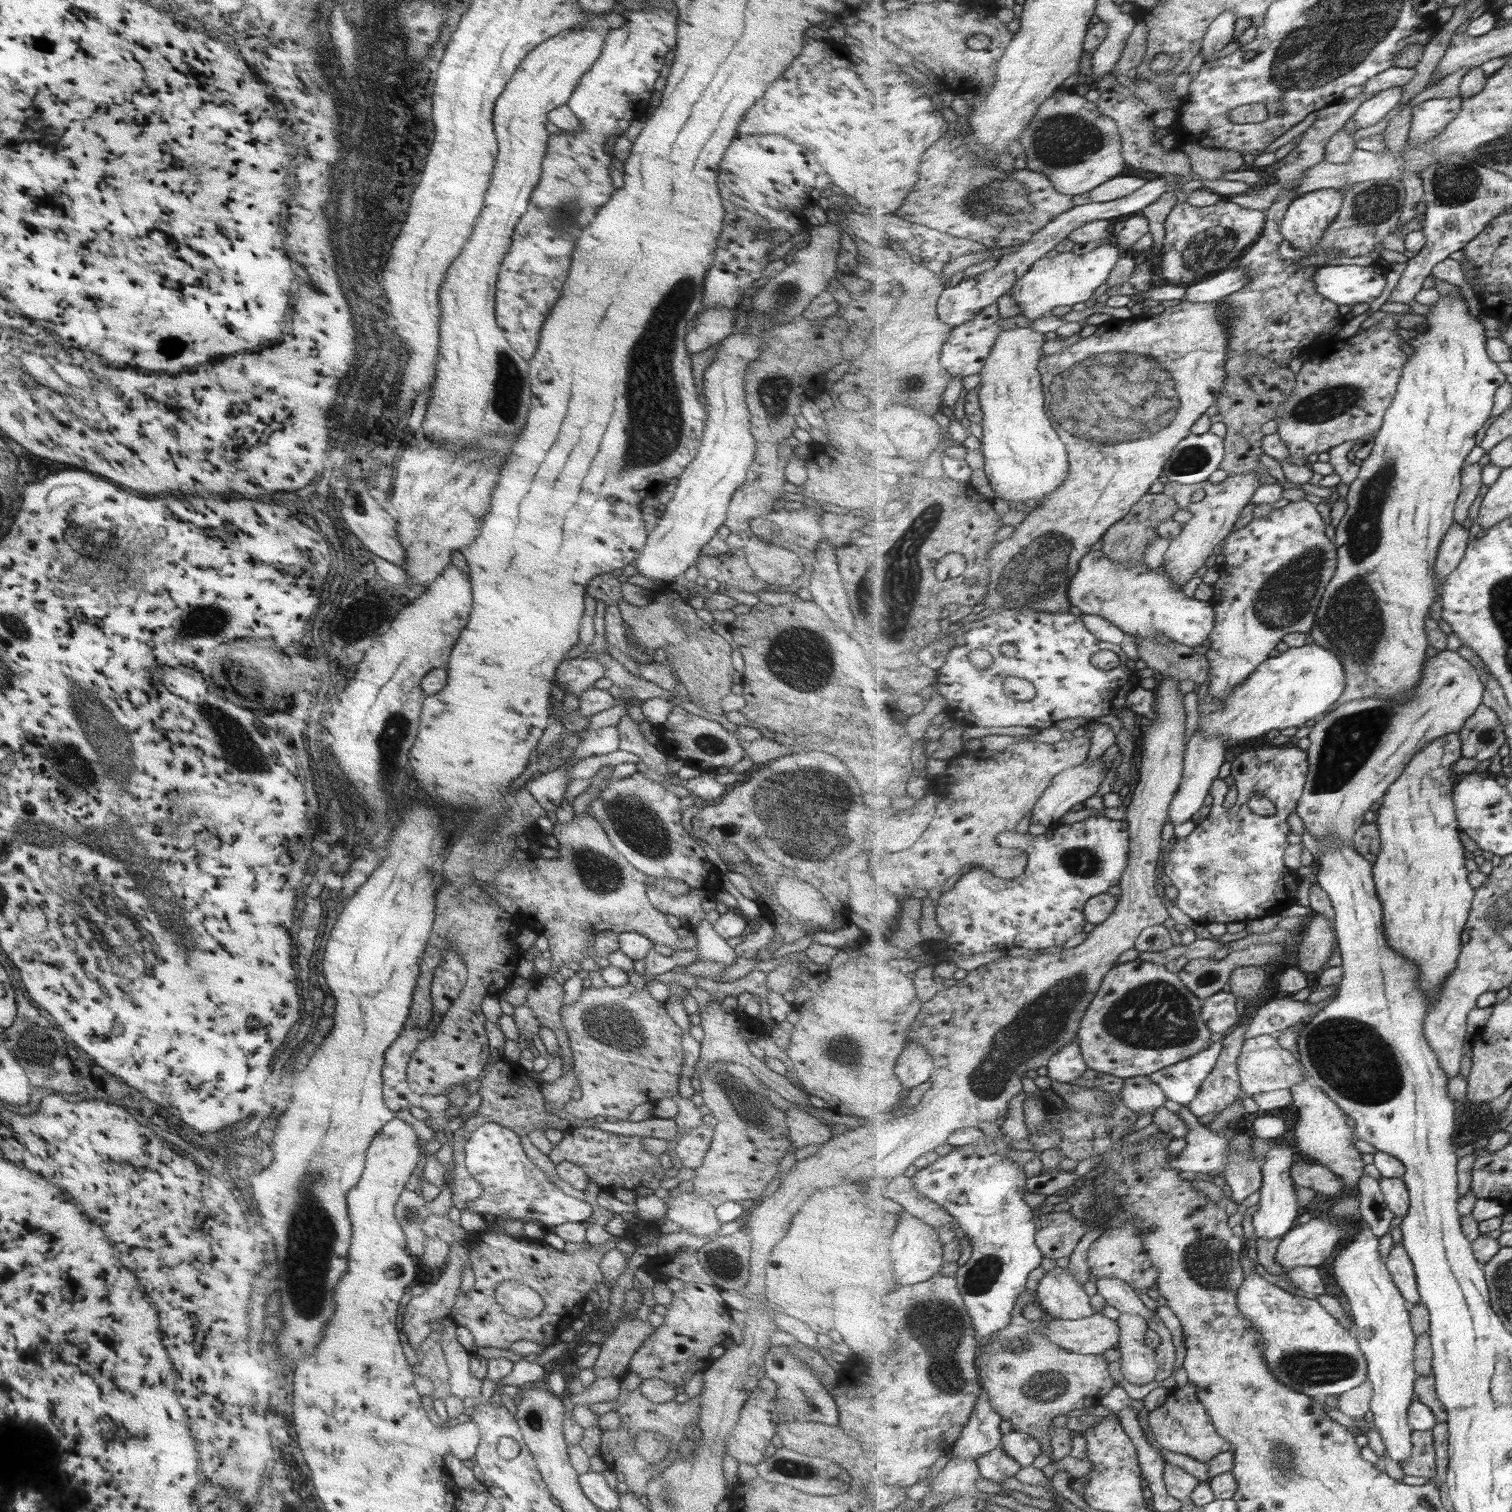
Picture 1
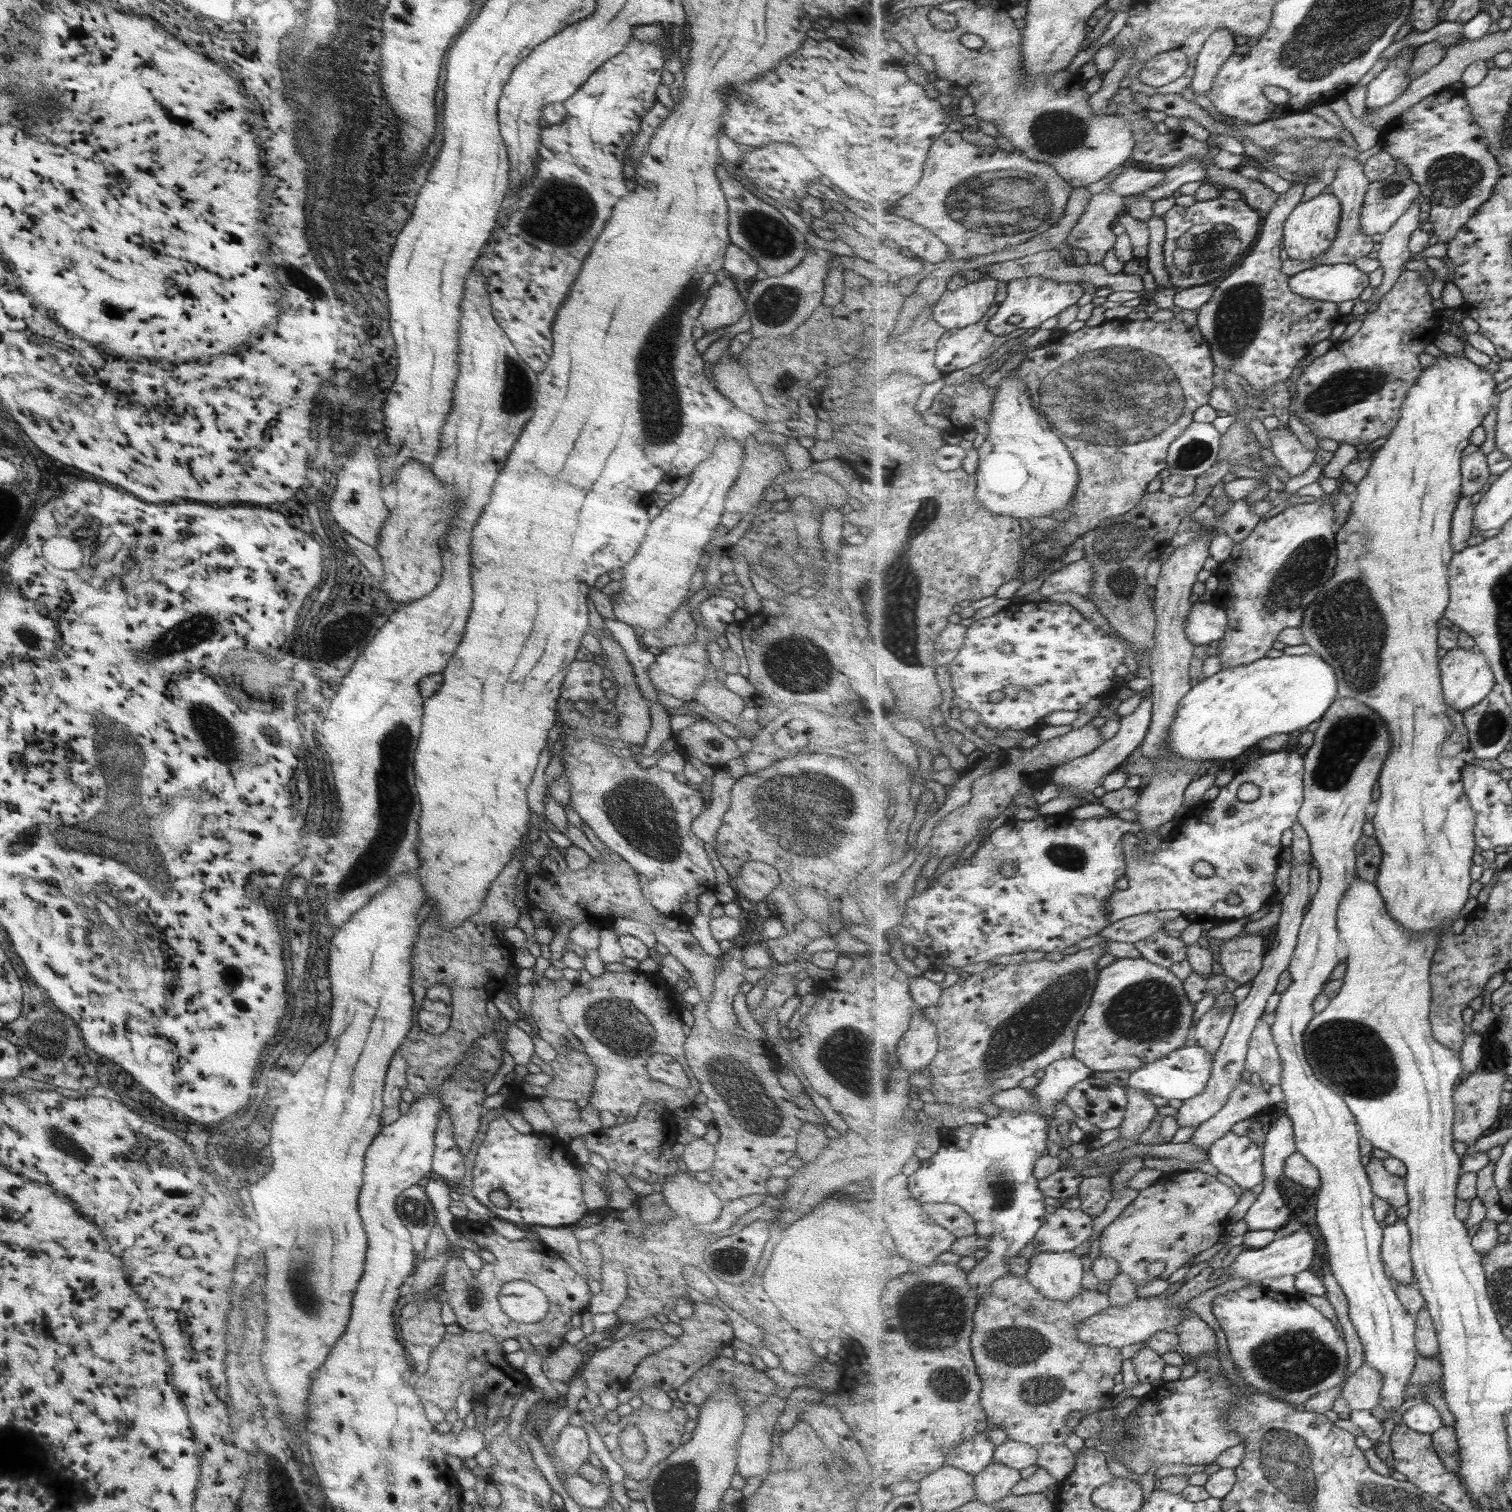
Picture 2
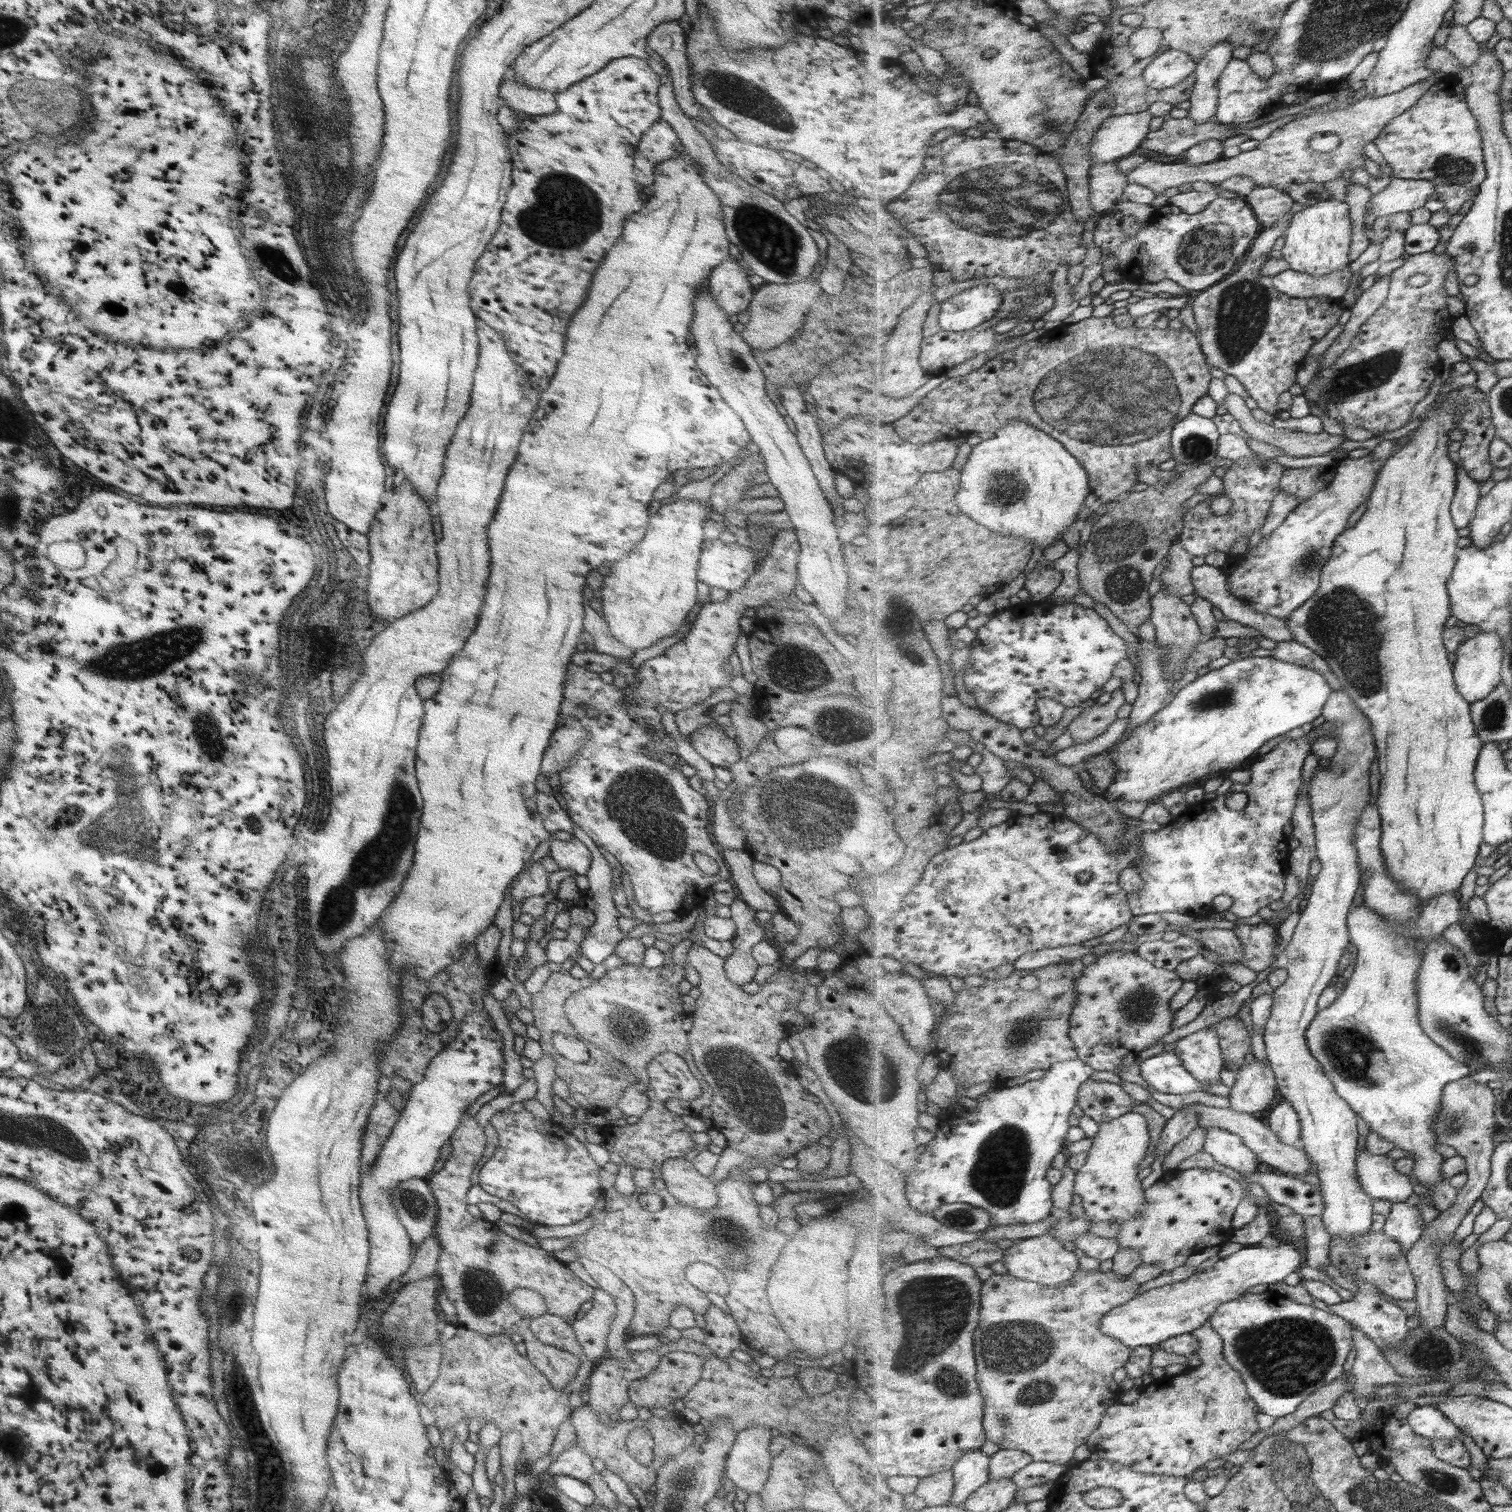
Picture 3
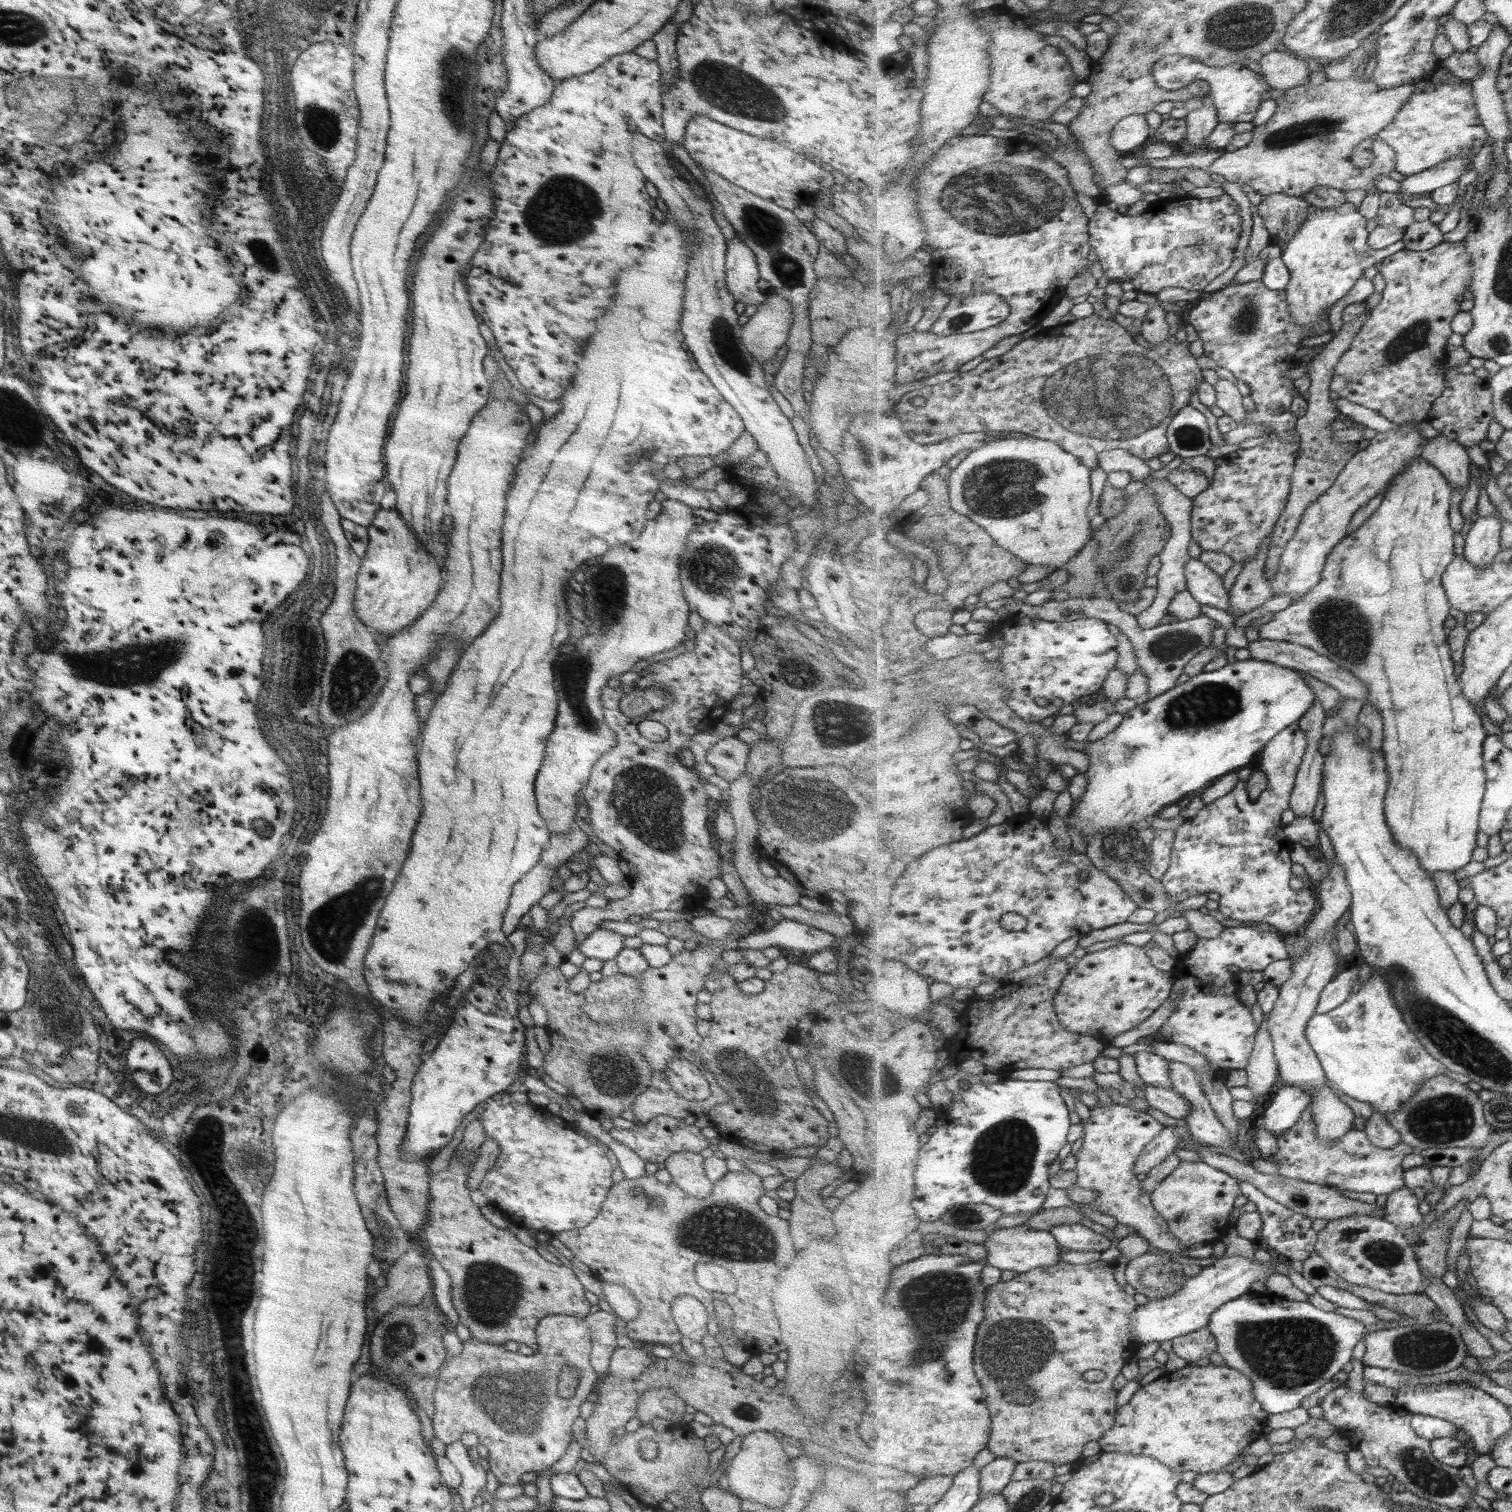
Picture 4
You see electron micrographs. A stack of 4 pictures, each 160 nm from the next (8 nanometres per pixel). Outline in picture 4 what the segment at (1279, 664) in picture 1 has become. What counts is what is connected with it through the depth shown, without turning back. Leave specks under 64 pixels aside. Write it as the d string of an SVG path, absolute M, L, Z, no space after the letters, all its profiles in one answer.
M1250 657L1243 661L1226 664L1223 668L1213 672L1203 672L1198 676L1191 677L1187 682L1178 685L1170 692L1165 692L1165 695L1161 694L1140 705L1137 704L1122 714L1122 721L1114 731L1111 731L1104 739L1089 742L1087 747L1084 748L1084 751L1090 758L1090 767L1085 772L1086 791L1080 796L1080 801L1070 814L1069 825L1080 830L1080 834L1087 841L1090 834L1096 834L1099 831L1107 831L1107 829L1117 830L1119 827L1125 827L1144 820L1147 816L1156 816L1157 818L1157 814L1160 814L1169 805L1177 803L1184 797L1201 792L1208 786L1211 786L1221 776L1229 774L1229 772L1237 772L1251 765L1253 763L1253 756L1257 752L1262 752L1263 748L1290 724L1297 723L1298 720L1301 720L1301 717L1316 700L1316 695L1313 693L1311 686L1309 686L1309 681L1305 681L1305 677L1301 677L1296 669L1285 668L1269 661L1255 660Z

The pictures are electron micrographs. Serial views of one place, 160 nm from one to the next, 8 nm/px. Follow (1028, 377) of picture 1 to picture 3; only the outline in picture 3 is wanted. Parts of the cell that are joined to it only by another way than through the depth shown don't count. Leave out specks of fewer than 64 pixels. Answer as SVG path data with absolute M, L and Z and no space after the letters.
M1014 420L993 437L972 447L960 471L961 488L956 503L967 516L1005 537L1023 537L1042 550L1059 541L1065 530L1077 522L1087 496L1092 493L1084 464L1063 443L1024 420Z

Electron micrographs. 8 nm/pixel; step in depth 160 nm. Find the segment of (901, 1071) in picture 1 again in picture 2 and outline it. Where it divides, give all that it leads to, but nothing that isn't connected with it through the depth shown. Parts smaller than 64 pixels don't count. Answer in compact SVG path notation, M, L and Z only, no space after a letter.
M924 1007L913 1013L911 1028L898 1044L897 1056L903 1068L910 1074L918 1073L921 1068L927 1069L938 1054L937 1026L923 1014Z

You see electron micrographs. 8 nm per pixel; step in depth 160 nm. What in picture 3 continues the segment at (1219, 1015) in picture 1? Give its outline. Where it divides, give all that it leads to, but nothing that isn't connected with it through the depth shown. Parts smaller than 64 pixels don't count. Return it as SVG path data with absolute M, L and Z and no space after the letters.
M1205 1028L1176 1042L1177 1057L1185 1069L1205 1087L1221 1083L1221 1070L1225 1069L1225 1058L1221 1040L1211 1028Z

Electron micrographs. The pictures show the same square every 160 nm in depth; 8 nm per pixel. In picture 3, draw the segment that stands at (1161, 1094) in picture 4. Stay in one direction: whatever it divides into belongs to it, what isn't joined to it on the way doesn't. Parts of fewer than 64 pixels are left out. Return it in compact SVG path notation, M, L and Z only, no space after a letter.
M1191 1104L1182 1106L1179 1110L1186 1110L1186 1108L1192 1108L1194 1112L1200 1114L1199 1127L1222 1128L1241 1136L1244 1139L1244 1143L1253 1150L1253 1153L1261 1159L1263 1164L1279 1169L1283 1174L1294 1173L1303 1178L1309 1175L1309 1168L1311 1168L1312 1163L1307 1152L1304 1152L1303 1146L1285 1144L1279 1138L1279 1135L1269 1125L1267 1126L1263 1120L1259 1120L1259 1118L1255 1118L1255 1116L1250 1114L1233 1110L1231 1107L1217 1108L1217 1106L1205 1106L1205 1104Z

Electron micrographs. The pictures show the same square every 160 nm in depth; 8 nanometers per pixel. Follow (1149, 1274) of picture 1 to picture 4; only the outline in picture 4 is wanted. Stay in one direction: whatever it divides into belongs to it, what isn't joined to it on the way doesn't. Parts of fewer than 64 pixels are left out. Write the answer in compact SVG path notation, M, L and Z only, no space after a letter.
M1182 1162L1152 1192L1154 1207L1168 1220L1170 1231L1188 1247L1199 1243L1221 1241L1235 1227L1229 1216L1235 1208L1235 1200L1241 1196L1240 1181L1233 1175L1201 1162Z

